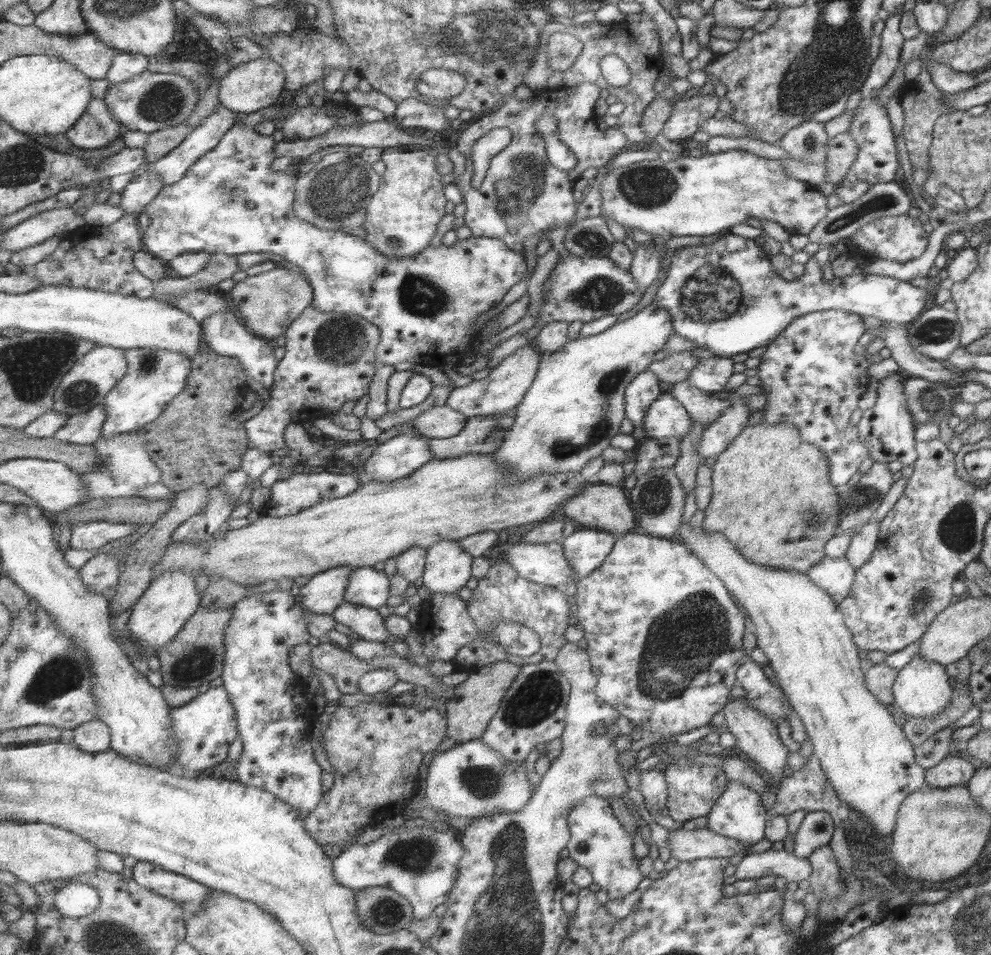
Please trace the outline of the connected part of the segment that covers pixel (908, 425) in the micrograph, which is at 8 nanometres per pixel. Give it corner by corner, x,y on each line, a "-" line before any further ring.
900,369
893,375
878,380
877,401
872,408
863,411
861,421
857,424
860,430
860,440
870,452
869,458
874,461
894,462
898,460
903,466
914,464
918,458
915,438
914,417
909,411
908,402
904,394
906,374

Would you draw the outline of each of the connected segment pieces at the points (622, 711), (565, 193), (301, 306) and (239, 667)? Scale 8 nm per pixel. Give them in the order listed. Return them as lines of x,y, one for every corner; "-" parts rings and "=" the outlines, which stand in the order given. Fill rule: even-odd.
639,530
630,531
617,537
612,552
607,560
590,574
579,580
578,593
574,601
579,607
579,623
584,629
584,638
588,642
588,654
591,658
591,669
596,675
598,684
595,694
603,702
610,703
619,714
630,720
634,726
643,732
652,734
684,734
693,729
709,725
716,713
721,712
729,702
728,697
737,680
738,667
743,663
745,650
742,648
744,636
745,611
726,588
724,581
720,580
704,562
700,560
688,546
676,539
653,537
=
574,78
568,86
560,89
533,91
532,97
522,100
518,94
512,97
496,111
483,115
470,127
464,129
457,139
456,147
467,157
467,168
463,175
456,177
454,183
461,189
464,203
468,207
466,225
476,237
500,238
512,250
524,254
523,242
528,238
556,226
569,226
576,220
579,203
574,196
576,182
580,180
586,168
597,168
601,172
606,169
608,158
614,159
622,148
628,146
626,138
586,138
582,128
594,120
594,106
600,96
600,86
587,82
580,83
-
554,114
560,119
559,137
578,155
578,166
574,170
560,170
550,161
548,143
544,134
536,128
542,115
-
496,128
512,129
512,144
493,160
489,176
480,187
474,186
476,162
474,145
480,138
488,135
=
281,266
259,276
249,276
236,284
230,293
248,328
256,335
271,341
286,336
294,321
316,300
315,287
305,274
=
264,582
246,584
252,589
251,596
234,604
234,618
230,620
230,626
226,630
228,654
222,678
232,703
235,704
239,730
245,745
237,772
239,780
244,784
272,791
284,799
284,802
292,804
296,810
300,810
300,817
306,821
326,796
324,768
316,760
312,744
314,725
319,718
316,701
308,698
308,683
304,677
294,672
290,661
294,646
312,640
309,611
308,608
304,608
299,596
292,596
291,590
287,593
260,594
260,583

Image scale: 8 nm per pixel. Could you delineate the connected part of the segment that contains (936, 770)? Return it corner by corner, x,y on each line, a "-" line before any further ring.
949,755
937,766
927,770
925,782
936,788
950,788
950,786
967,786
974,776
975,768
959,755

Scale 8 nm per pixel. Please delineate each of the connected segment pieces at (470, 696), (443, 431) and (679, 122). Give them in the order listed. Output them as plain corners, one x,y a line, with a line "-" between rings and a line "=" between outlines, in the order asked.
510,660
496,662
471,673
468,680
457,685
454,697
447,704
448,736
454,739
456,744
483,738
499,714
508,692
512,689
514,682
517,682
522,669
524,669
522,664
514,664
=
447,404
431,407
413,419
419,432
429,438
452,438
466,429
468,421
467,414
=
716,93
683,98
674,104
670,117
666,119
662,136
680,141
700,130
700,123
712,118
718,110
720,98

